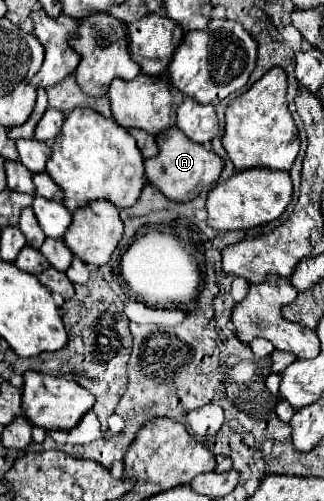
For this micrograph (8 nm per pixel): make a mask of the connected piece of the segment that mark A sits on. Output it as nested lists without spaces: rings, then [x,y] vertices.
[[[175,126],[157,134],[155,142],[159,146],[159,154],[145,162],[145,174],[147,174],[147,180],[153,186],[157,186],[169,200],[177,200],[177,202],[193,200],[205,186],[211,186],[217,182],[225,166],[225,162],[213,150],[189,140]]]

